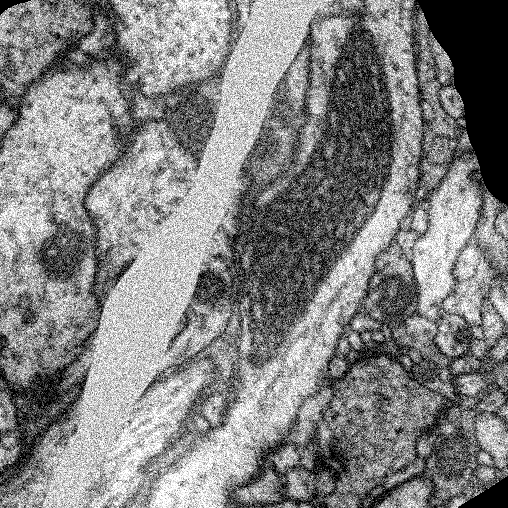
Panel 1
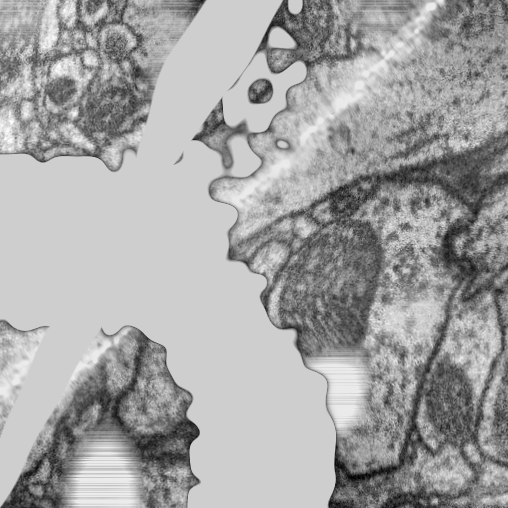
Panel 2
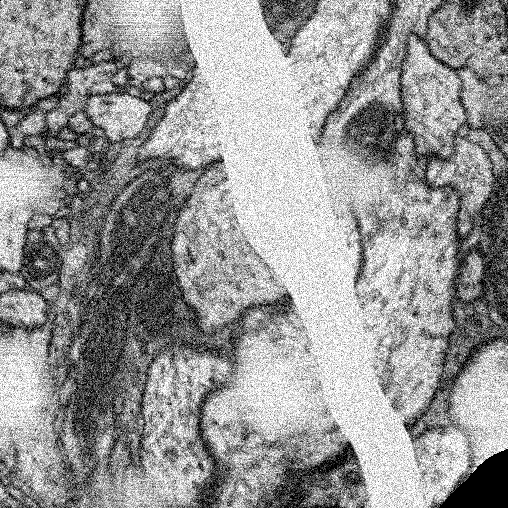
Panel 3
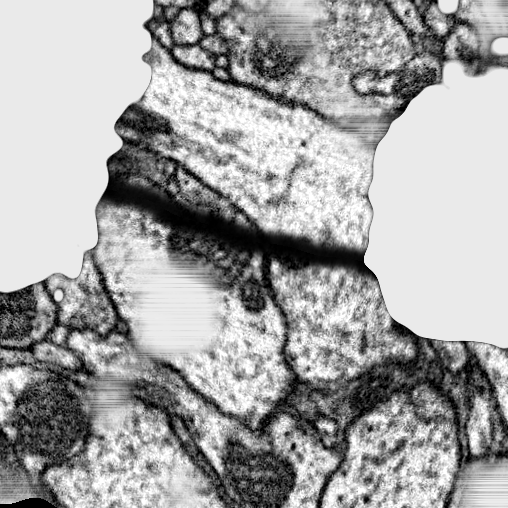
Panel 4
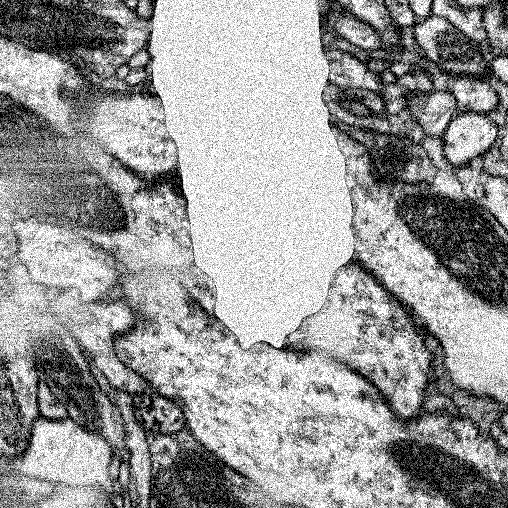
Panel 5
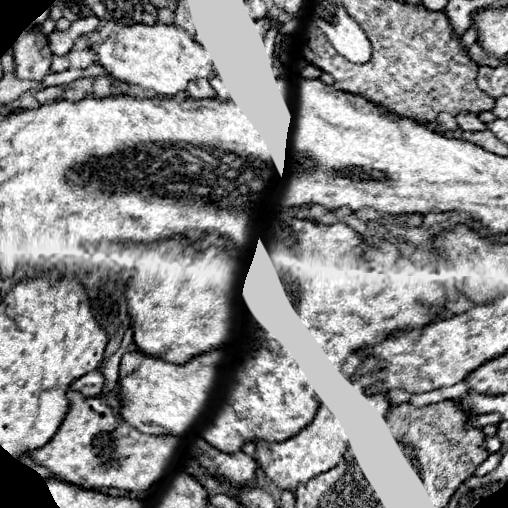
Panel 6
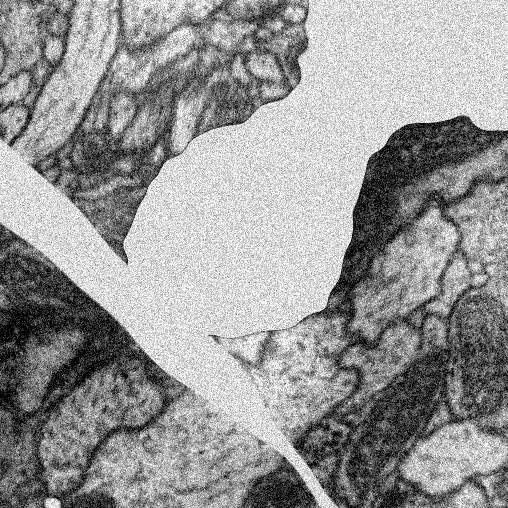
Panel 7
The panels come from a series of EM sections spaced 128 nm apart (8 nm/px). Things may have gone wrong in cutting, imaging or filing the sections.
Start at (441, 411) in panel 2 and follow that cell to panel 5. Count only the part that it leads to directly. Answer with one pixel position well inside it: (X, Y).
(91, 326)

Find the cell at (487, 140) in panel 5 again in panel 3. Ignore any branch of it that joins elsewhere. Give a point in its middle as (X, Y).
(25, 308)

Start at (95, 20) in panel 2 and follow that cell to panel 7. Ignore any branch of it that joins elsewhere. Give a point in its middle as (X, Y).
(0, 132)

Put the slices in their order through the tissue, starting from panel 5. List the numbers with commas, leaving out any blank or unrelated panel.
5, 7, 3, 1, 6, 4, 2

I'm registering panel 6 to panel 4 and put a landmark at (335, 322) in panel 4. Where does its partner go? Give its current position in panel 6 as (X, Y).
(170, 303)

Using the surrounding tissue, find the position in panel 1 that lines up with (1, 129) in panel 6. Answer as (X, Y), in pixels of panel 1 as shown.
(406, 34)

